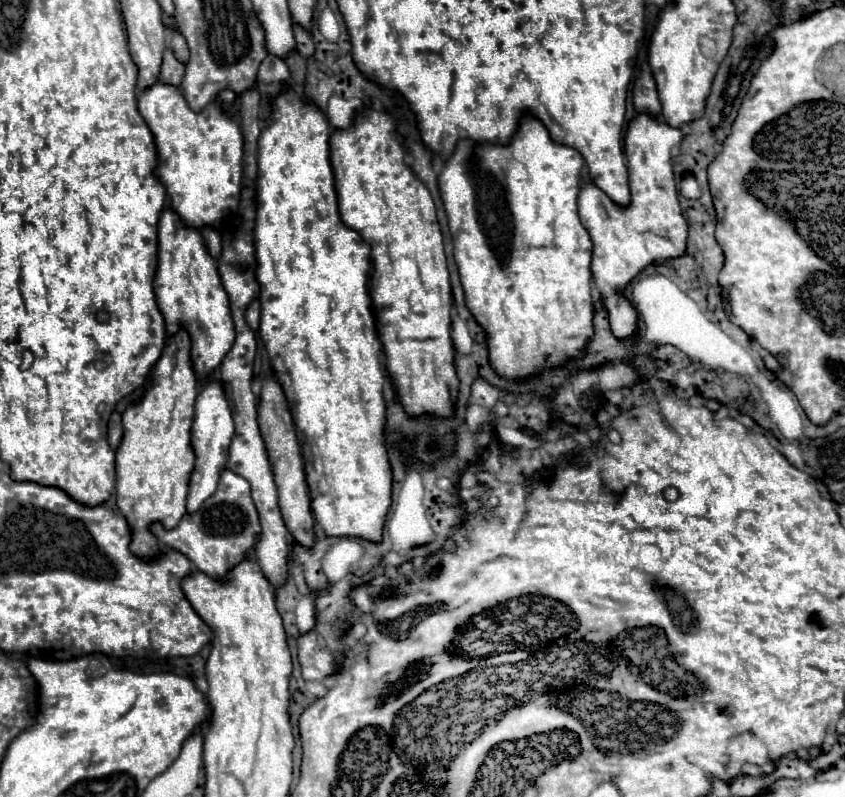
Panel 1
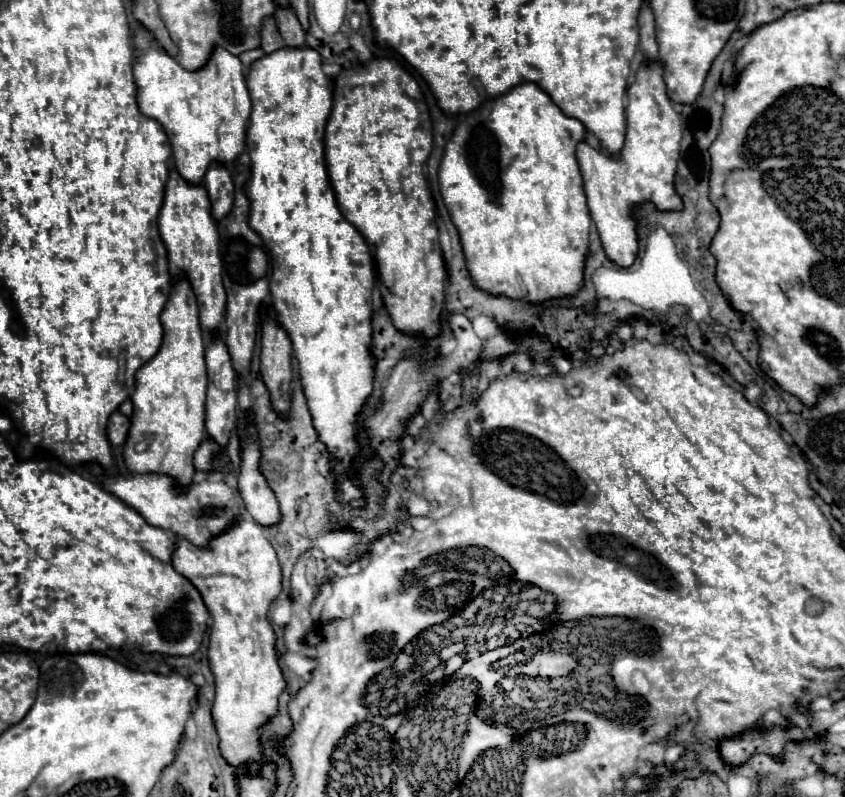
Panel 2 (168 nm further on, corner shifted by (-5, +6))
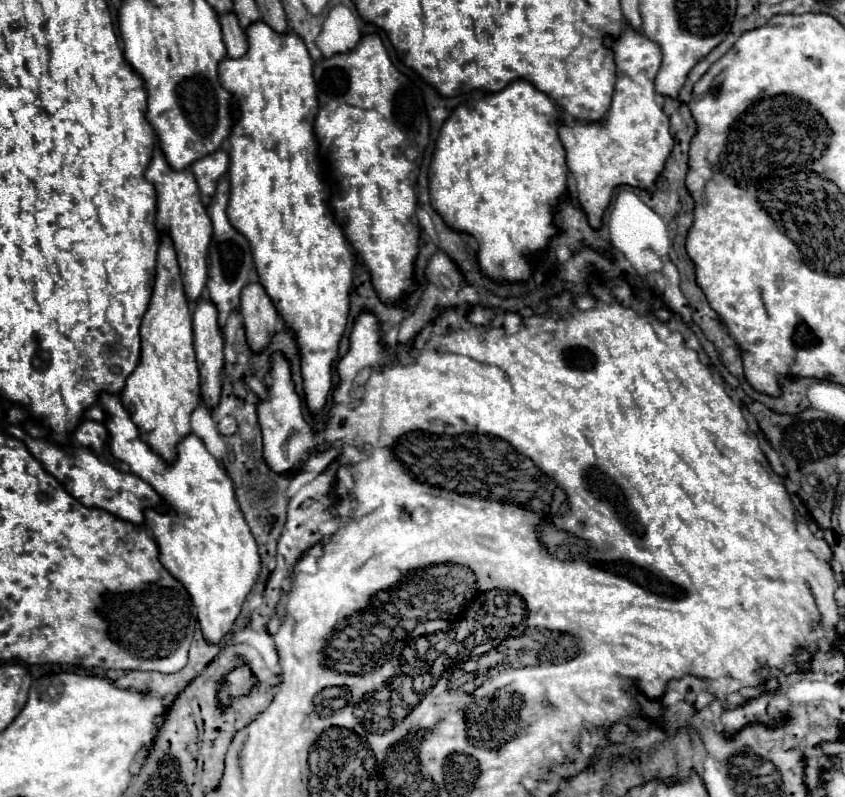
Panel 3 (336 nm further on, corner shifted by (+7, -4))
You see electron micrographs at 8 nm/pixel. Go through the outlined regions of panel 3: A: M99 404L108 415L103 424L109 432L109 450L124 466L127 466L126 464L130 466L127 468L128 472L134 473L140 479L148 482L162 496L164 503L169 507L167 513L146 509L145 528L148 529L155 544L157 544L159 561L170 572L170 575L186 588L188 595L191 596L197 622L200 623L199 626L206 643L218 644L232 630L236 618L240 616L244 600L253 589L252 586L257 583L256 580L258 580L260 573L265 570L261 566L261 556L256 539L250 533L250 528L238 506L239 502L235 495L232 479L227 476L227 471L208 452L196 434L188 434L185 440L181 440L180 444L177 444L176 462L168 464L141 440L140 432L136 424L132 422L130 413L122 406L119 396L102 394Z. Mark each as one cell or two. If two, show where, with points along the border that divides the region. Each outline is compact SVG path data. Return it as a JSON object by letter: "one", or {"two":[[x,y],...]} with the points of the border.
{"A":"one"}

